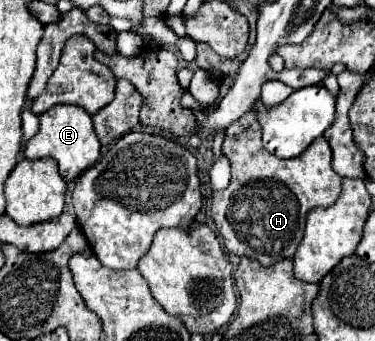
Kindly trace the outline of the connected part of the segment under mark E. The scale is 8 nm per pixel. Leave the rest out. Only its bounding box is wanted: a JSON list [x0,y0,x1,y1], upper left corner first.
[22,105,100,181]

